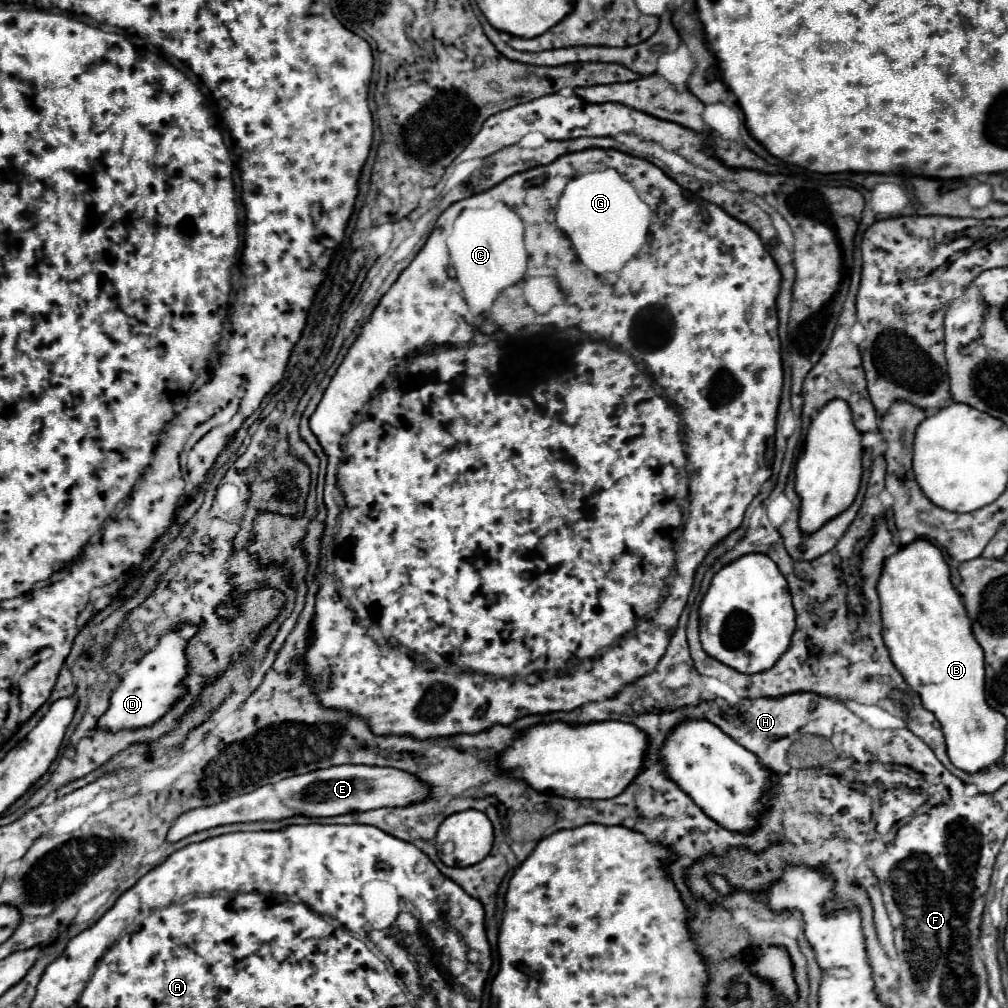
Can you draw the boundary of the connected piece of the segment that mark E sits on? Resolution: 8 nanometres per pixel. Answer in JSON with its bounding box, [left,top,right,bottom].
[166,765,428,843]

